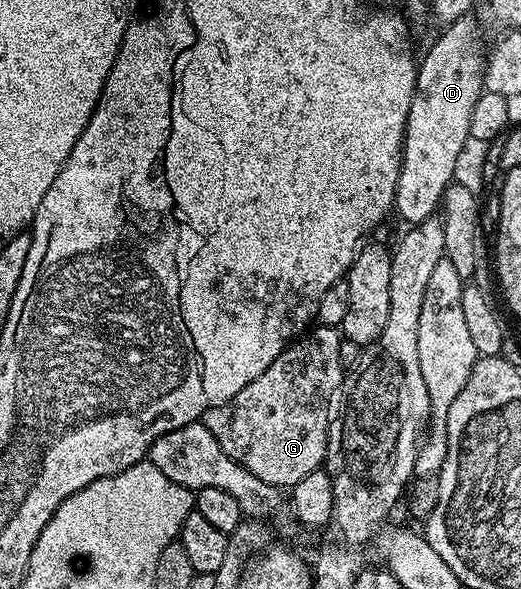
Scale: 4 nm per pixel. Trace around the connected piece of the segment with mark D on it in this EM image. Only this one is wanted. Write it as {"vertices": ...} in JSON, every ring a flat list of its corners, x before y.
{"vertices":[[474,16,459,17,455,21,450,22,446,26,447,29,431,46,427,49,427,54,422,54,421,60,417,65,415,74,415,94,413,95,413,103,409,107,409,119,405,123,405,135,403,136,403,158,401,159,401,175,397,179,397,191,395,192,395,203,393,206,394,212,399,213,399,217,403,221,407,221,408,226,420,225,421,222,429,217,436,216,443,204,443,192,447,190,447,186,456,180,455,168,459,165,459,156,463,153,463,148,469,145,471,132,469,131,469,119,473,115,473,107,477,107,477,99,485,91,483,84,483,71,485,68,484,62,471,61,471,49,475,49,479,45,479,25,474,21]]}

